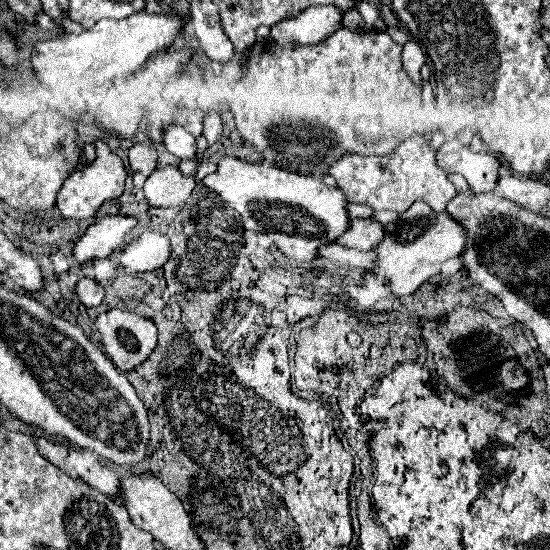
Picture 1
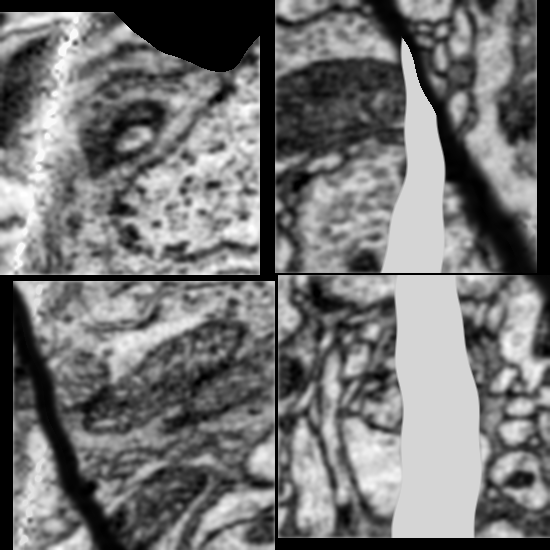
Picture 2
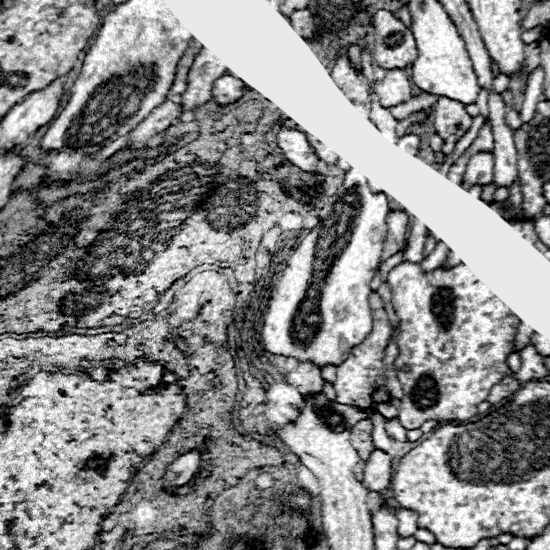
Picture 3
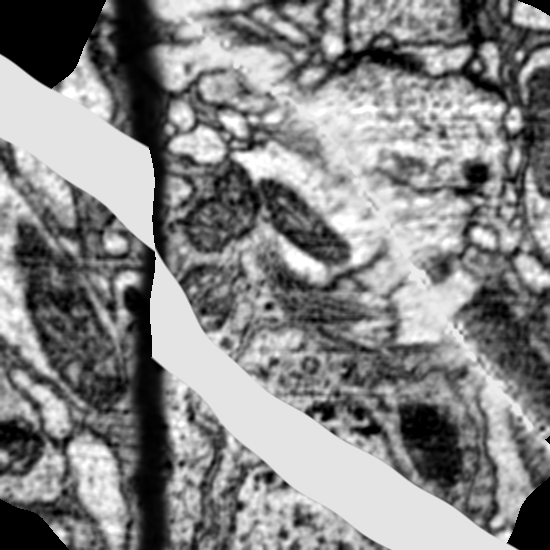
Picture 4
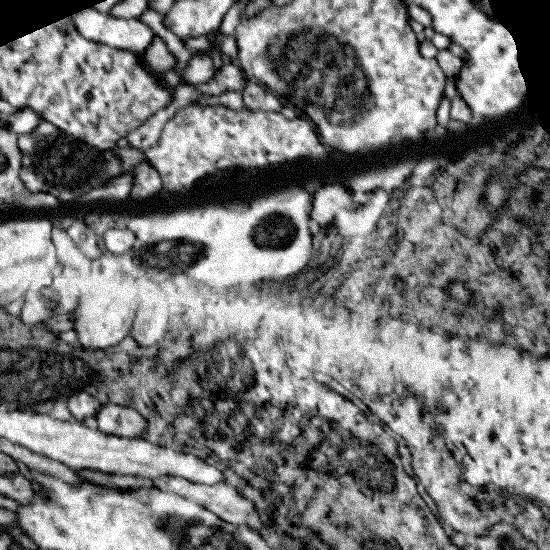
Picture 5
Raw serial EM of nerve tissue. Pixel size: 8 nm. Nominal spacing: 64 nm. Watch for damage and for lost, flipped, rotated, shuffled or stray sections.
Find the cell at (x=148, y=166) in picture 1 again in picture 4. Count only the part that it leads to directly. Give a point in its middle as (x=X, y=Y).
(x=181, y=115)

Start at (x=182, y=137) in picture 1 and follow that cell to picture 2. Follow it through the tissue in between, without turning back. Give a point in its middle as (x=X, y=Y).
(x=501, y=384)

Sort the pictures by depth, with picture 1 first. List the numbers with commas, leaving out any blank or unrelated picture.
1, 4, 2, 3, 5

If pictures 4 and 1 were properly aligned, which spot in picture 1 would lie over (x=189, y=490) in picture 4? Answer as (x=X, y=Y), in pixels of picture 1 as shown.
(x=324, y=449)

